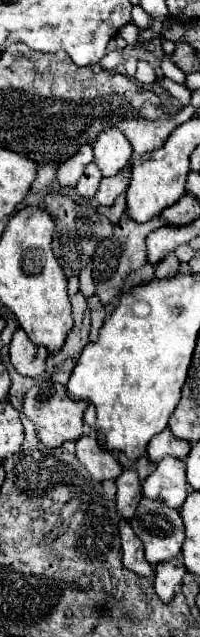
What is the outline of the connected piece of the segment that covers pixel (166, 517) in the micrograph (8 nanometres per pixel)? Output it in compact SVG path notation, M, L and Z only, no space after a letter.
M144 497L138 503L130 525L144 543L146 561L150 565L158 565L180 555L184 533L182 519L176 509L170 509L160 501L150 501Z

